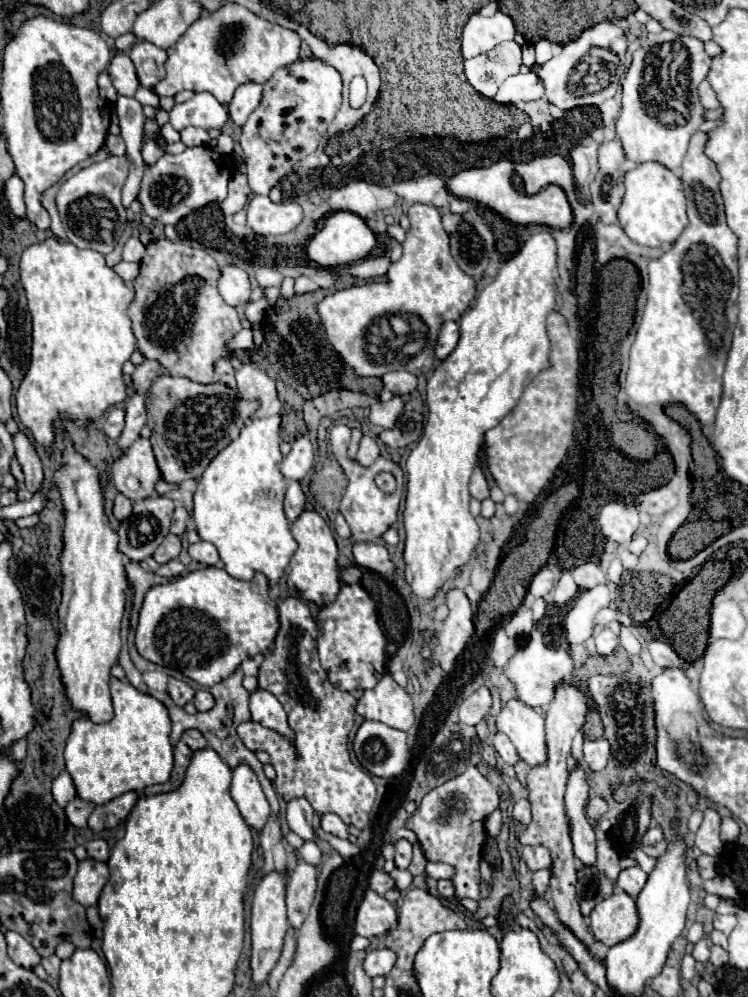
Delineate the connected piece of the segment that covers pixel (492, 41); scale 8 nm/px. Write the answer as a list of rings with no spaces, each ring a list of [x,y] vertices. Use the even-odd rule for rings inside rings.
[[[498,10],[494,16],[482,16],[474,12],[462,30],[462,56],[474,58],[492,50],[504,40],[514,40],[514,36],[516,26],[504,12]]]

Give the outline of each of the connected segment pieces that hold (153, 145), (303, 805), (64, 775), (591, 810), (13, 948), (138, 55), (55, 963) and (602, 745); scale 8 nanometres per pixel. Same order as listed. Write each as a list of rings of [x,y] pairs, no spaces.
[[[156,136],[156,138],[148,140],[148,142],[144,142],[142,158],[144,158],[146,164],[154,164],[164,154],[164,150],[166,150],[166,140],[162,136]]]
[[[294,798],[288,802],[286,808],[286,818],[288,826],[292,832],[296,832],[302,840],[314,840],[314,830],[312,830],[312,816],[314,810],[308,804],[306,798]]]
[[[62,770],[58,774],[58,778],[54,780],[54,786],[52,786],[52,794],[56,798],[56,802],[60,806],[66,806],[70,800],[76,798],[76,788],[74,788],[74,782],[70,778],[70,774],[66,770]]]
[[[596,796],[596,798],[590,798],[588,806],[586,806],[586,814],[592,818],[592,820],[598,820],[600,816],[604,816],[608,812],[608,802],[602,798],[602,796]]]
[[[6,932],[6,942],[8,942],[8,956],[12,962],[16,962],[24,968],[34,968],[40,962],[40,954],[20,934]]]
[[[136,42],[132,50],[128,52],[136,66],[136,76],[140,80],[142,88],[152,90],[156,82],[160,82],[166,74],[164,62],[166,62],[166,50],[150,44],[150,42]]]
[[[52,954],[52,956],[48,956],[48,958],[42,958],[42,962],[40,962],[42,966],[44,966],[44,970],[48,972],[48,976],[50,978],[58,978],[58,968],[60,968],[60,958],[56,956],[56,954]]]
[[[606,738],[584,740],[584,762],[590,770],[604,770],[610,756],[610,744]]]

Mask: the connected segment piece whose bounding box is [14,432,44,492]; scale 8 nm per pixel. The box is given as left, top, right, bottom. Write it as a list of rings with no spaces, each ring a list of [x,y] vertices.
[[[22,432],[14,434],[14,446],[16,446],[16,458],[22,464],[22,470],[26,476],[26,490],[38,492],[40,484],[44,480],[44,474],[42,474],[42,462],[38,458],[36,450],[30,446],[28,438]]]

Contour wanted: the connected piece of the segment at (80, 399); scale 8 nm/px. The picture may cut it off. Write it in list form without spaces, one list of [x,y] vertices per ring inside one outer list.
[[[58,238],[24,250],[20,282],[32,316],[32,352],[30,366],[16,392],[16,410],[36,444],[50,454],[56,420],[72,420],[84,428],[100,420],[108,406],[126,400],[122,364],[136,348],[132,320],[128,318],[134,290],[106,266],[100,252],[82,250]]]

